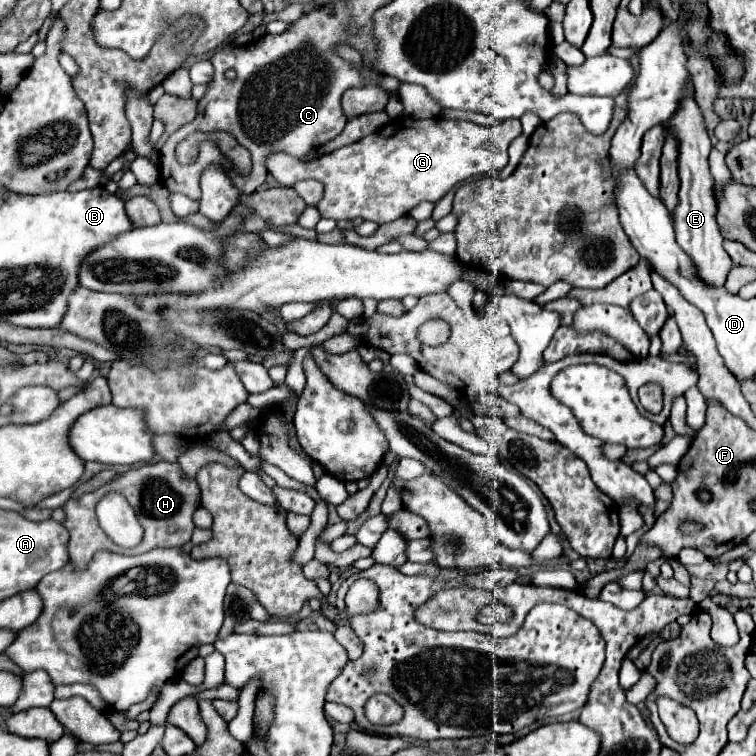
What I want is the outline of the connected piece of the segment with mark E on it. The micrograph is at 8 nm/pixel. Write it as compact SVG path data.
M684 98L682 108L670 118L672 122L672 134L680 138L680 156L678 156L678 174L680 174L680 192L678 192L678 204L672 212L674 218L674 230L676 240L682 246L686 254L696 262L700 276L704 276L704 282L712 282L712 286L724 286L726 276L732 268L732 260L722 248L722 234L716 222L716 196L714 196L714 178L708 168L708 154L710 154L710 138L706 134L704 118L700 114L700 108L694 98Z

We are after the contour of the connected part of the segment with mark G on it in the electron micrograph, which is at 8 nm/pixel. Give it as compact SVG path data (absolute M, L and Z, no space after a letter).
M438 116L428 120L404 118L386 124L382 132L396 134L384 136L376 132L306 164L288 154L270 154L266 158L266 168L282 186L292 186L306 178L324 182L324 198L316 206L322 218L362 218L386 224L408 214L408 210L422 200L438 202L448 190L470 176L504 168L508 162L508 146L522 134L522 124L520 120L504 120L502 128L478 126L474 122Z

